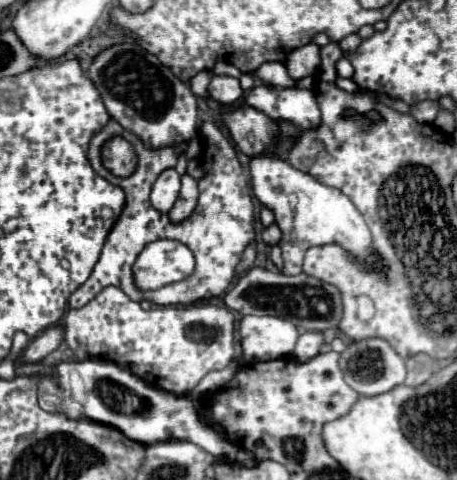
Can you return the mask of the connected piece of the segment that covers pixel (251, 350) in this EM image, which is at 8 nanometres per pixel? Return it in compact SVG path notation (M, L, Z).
M244 316L238 334L242 358L248 362L292 356L298 340L296 326L278 316Z

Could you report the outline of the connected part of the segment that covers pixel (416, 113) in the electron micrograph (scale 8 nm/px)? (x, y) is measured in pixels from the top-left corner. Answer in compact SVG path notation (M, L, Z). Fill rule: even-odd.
M424 100L422 104L414 104L410 114L412 114L418 122L426 122L426 124L430 124L430 122L434 122L438 110L440 110L440 104L438 104L436 100Z

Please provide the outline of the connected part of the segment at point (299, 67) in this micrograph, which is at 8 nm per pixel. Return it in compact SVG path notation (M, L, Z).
M310 42L302 48L296 48L286 62L286 70L292 78L300 80L304 76L312 76L320 66L320 46Z

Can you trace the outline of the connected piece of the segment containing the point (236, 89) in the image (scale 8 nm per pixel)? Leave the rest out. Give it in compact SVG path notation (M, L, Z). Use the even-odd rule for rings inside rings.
M214 76L208 86L208 94L220 104L232 104L244 96L240 82L230 76Z

